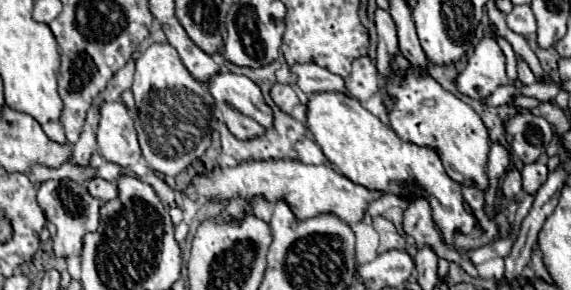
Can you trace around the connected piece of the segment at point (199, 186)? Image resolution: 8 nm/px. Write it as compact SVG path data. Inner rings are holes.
M252 160L252 162L242 162L240 166L234 166L234 168L216 168L214 172L196 176L194 182L184 190L184 194L192 200L198 194L210 200L242 196L246 204L250 204L256 194L262 194L268 202L276 202L284 198L290 204L294 216L300 220L312 218L316 214L332 212L338 218L342 218L348 226L362 222L368 204L382 196L382 192L378 190L368 190L364 186L350 182L346 176L338 174L328 164L312 166L312 164L302 164L296 160L260 160L260 162Z

